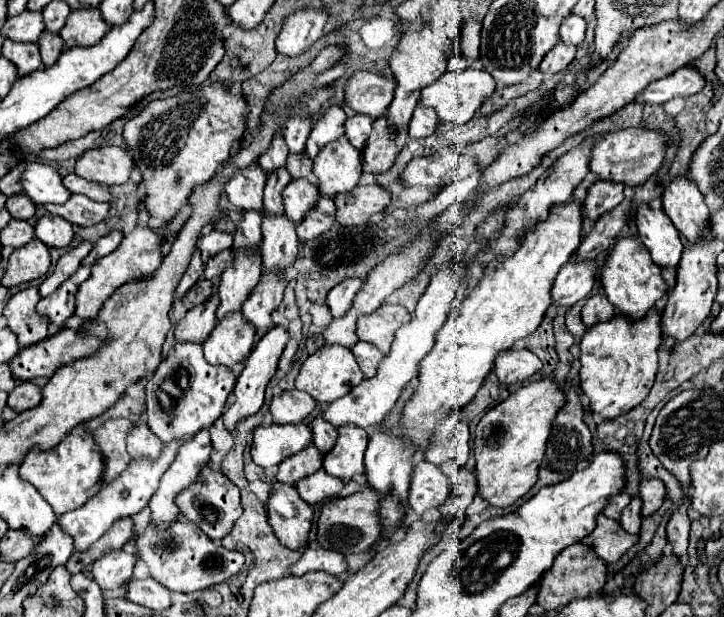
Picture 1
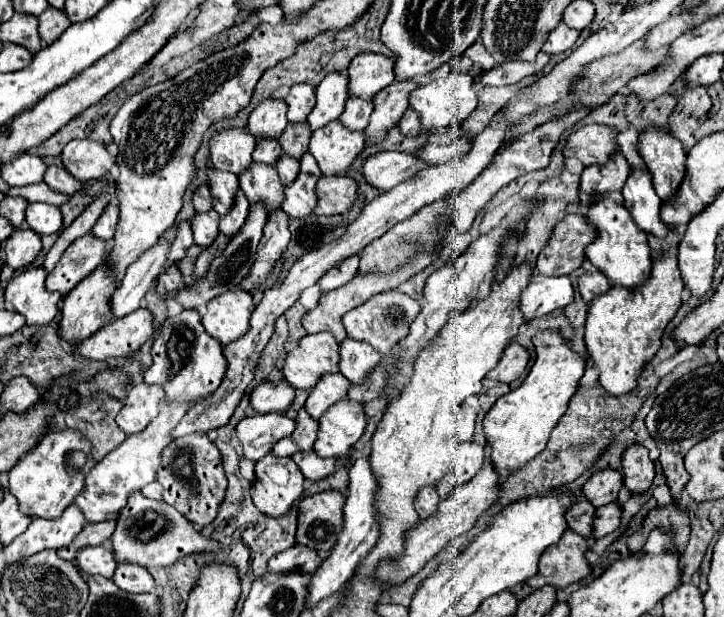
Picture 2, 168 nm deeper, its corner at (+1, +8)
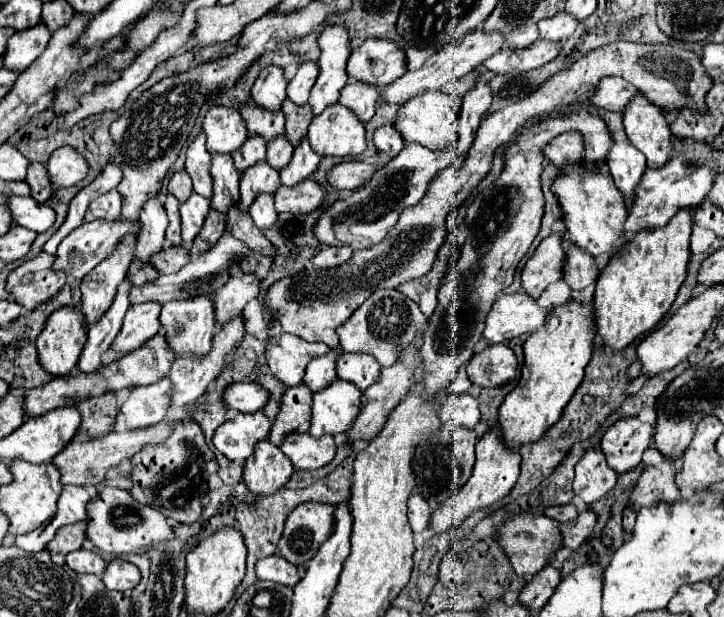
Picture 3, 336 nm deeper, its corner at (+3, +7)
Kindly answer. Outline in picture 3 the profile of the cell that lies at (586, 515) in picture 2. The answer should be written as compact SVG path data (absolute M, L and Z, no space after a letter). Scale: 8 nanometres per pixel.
M573 503L559 505L559 507L549 507L549 509L545 509L545 515L547 515L547 517L553 517L555 521L567 523L567 521L577 519L577 507L575 507Z

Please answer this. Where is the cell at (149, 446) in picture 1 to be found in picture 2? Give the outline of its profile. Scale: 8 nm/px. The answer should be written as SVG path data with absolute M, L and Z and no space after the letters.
M135 384L129 388L125 406L117 414L117 424L125 434L141 432L159 412L163 404L163 388L159 384Z

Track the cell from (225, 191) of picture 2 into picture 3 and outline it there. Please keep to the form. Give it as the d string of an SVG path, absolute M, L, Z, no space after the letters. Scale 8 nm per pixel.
M205 135L195 137L187 149L187 173L193 179L193 191L205 199L213 197L213 177L211 177L211 155L205 149Z

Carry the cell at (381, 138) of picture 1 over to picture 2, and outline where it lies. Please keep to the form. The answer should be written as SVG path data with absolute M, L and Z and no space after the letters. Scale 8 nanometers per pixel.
M395 80L379 94L375 94L375 110L371 114L371 124L365 130L369 142L383 140L385 132L399 122L399 118L407 110L407 96L417 86L419 84L415 80Z

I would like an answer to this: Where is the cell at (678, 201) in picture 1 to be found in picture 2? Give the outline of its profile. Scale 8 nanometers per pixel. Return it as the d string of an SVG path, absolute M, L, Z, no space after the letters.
M651 126L639 134L639 156L645 160L651 176L653 176L653 188L659 194L659 198L667 200L669 196L673 196L685 176L685 150L683 150L681 142L677 138L673 138L669 132L659 134L659 128Z

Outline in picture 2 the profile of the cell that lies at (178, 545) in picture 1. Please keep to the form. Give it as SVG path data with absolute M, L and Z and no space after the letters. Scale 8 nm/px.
M133 492L131 500L127 500L127 502L129 504L125 504L123 512L119 512L119 516L117 516L115 532L111 534L113 552L115 552L115 558L119 564L131 562L131 564L139 564L143 568L171 566L187 554L219 550L219 546L221 546L215 540L201 536L199 530L195 526L191 526L191 522L185 516L181 516L175 508L171 508L165 502L149 500L141 492Z

